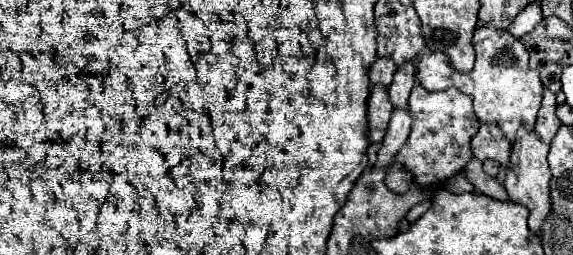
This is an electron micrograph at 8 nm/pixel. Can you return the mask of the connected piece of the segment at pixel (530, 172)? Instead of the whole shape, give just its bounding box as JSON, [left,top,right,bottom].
[504,129,550,233]

